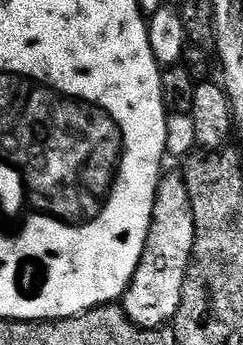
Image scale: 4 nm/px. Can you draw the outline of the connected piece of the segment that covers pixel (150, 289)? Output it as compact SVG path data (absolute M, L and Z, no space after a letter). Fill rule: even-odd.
M162 174L157 185L153 206L153 220L147 233L141 260L129 281L123 296L126 318L142 329L164 328L179 309L185 270L193 258L195 227L193 210L189 204L190 188L177 175Z

